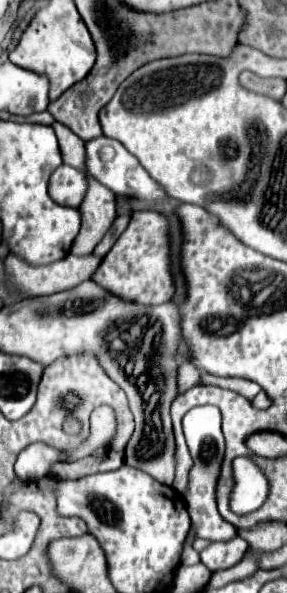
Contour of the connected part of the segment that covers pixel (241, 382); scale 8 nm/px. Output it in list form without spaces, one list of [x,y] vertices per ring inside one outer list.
[[[201,375],[201,383],[203,385],[217,385],[217,387],[223,387],[223,389],[229,389],[229,391],[235,391],[239,395],[243,395],[245,399],[253,401],[260,391],[261,387],[249,379],[225,379],[225,377],[215,377],[215,375]]]

